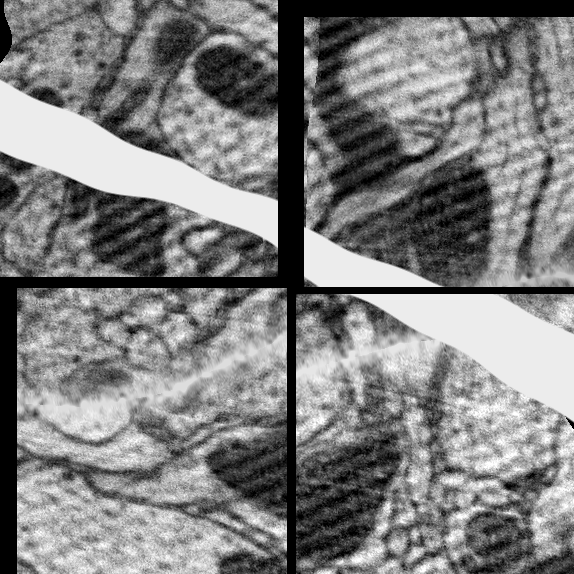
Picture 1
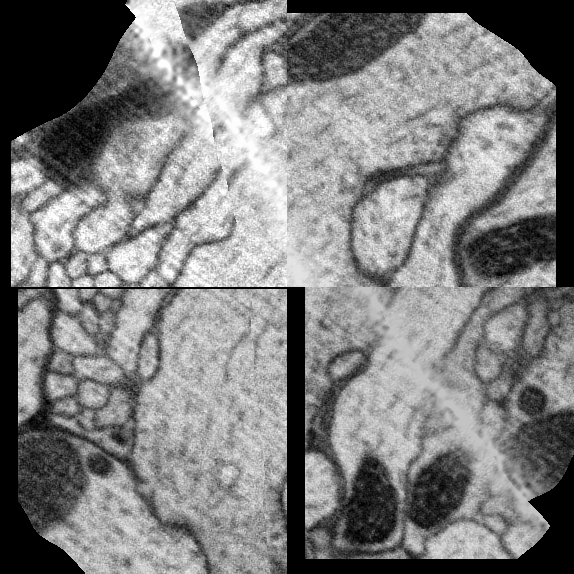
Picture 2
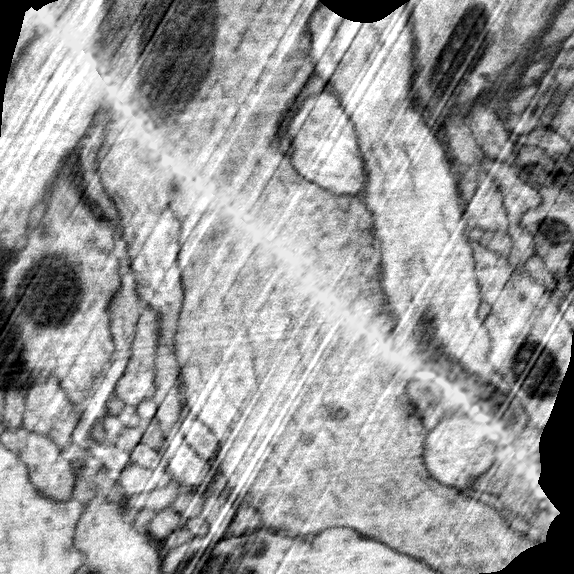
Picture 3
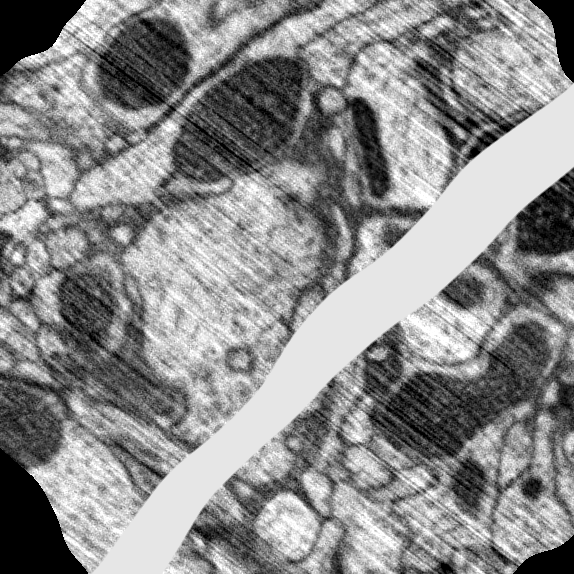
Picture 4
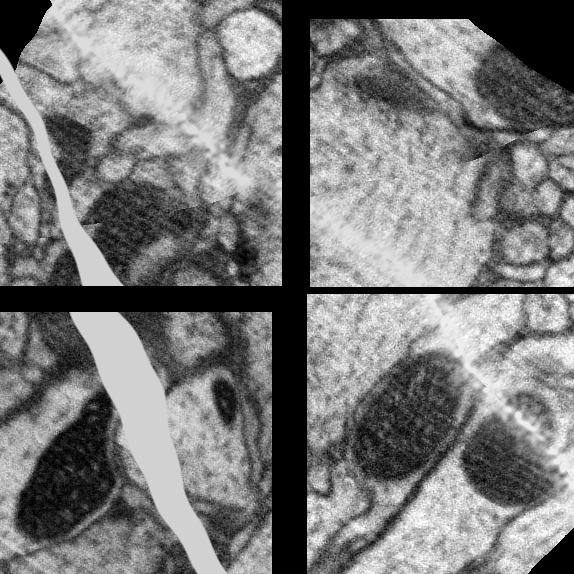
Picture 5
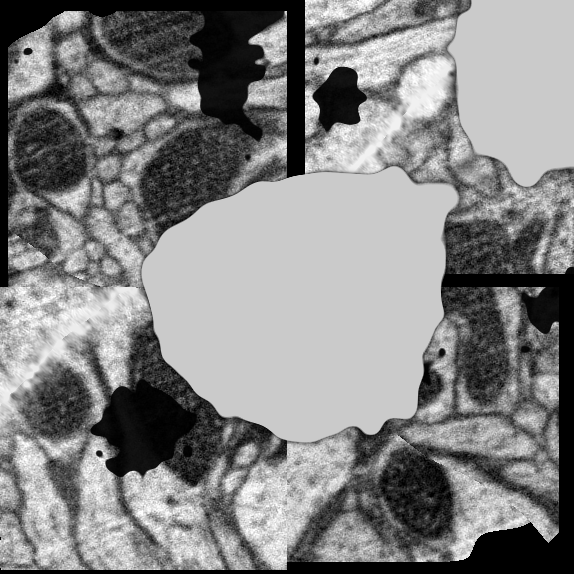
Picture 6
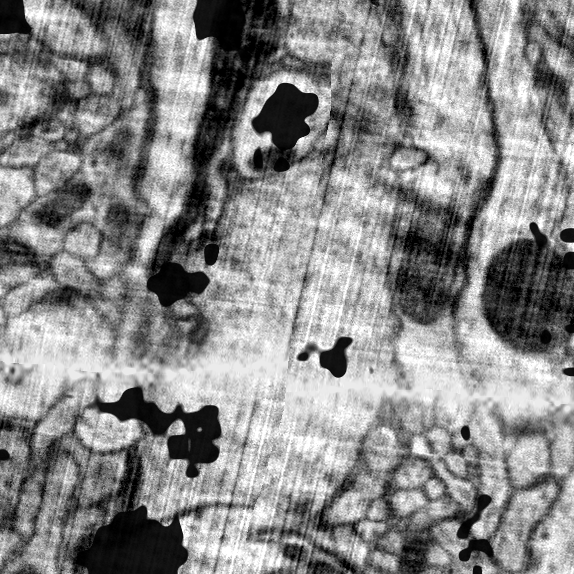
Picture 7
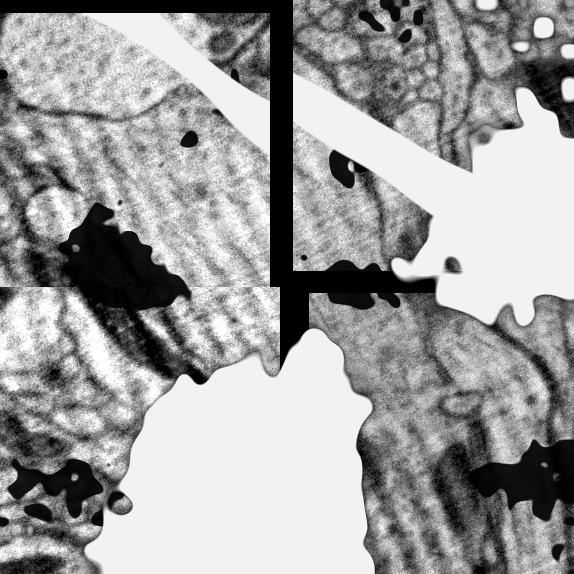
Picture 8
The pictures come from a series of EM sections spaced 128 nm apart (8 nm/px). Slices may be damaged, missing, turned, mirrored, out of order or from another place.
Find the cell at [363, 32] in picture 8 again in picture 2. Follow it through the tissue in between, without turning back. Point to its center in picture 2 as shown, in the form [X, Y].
[68, 335]

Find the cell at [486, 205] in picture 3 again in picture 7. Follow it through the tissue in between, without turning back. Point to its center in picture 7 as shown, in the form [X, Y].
[84, 241]

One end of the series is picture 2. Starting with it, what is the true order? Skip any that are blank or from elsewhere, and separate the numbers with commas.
2, 3, 8, 7, 5, 4, 6, 1

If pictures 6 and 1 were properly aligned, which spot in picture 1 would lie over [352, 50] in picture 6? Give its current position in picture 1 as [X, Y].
[154, 478]

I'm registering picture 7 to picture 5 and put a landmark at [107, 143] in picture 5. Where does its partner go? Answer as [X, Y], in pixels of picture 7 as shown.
[65, 268]

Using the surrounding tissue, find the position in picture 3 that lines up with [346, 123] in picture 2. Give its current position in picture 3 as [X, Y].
[240, 111]

